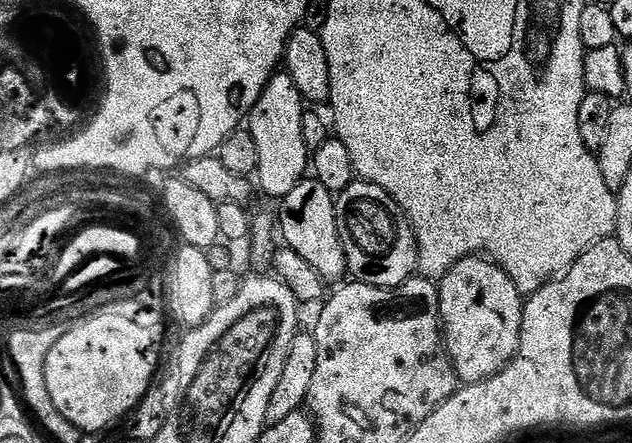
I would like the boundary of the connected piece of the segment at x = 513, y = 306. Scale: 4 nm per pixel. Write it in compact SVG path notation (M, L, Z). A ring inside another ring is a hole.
M489 258L460 259L441 276L437 314L440 316L440 326L444 332L446 354L454 362L454 372L463 384L481 383L483 379L491 379L518 354L518 344L522 342L523 306L523 296L519 295L508 273Z

